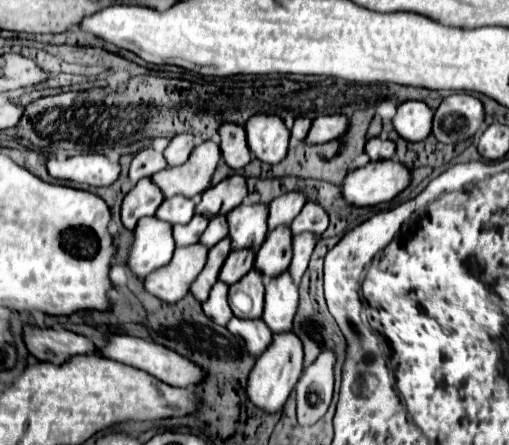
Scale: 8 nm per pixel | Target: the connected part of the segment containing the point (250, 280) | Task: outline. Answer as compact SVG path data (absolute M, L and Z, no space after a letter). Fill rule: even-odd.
M250 270L240 282L230 286L228 292L228 302L230 308L234 312L236 318L260 318L262 316L262 306L264 306L264 284L262 284L262 276L256 270ZM236 296L244 296L246 298L246 308L240 310L234 302Z

